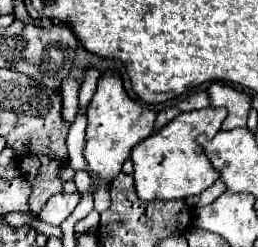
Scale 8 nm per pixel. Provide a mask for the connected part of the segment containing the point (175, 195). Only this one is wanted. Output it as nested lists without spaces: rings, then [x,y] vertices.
[[[201,109],[177,115],[171,123],[167,123],[161,131],[153,133],[151,137],[139,141],[133,151],[131,159],[135,165],[135,189],[143,201],[157,201],[157,199],[185,199],[191,195],[203,193],[219,179],[219,171],[211,165],[209,157],[205,155],[199,137],[205,139],[215,137],[221,131],[221,123],[227,117],[227,109]]]

